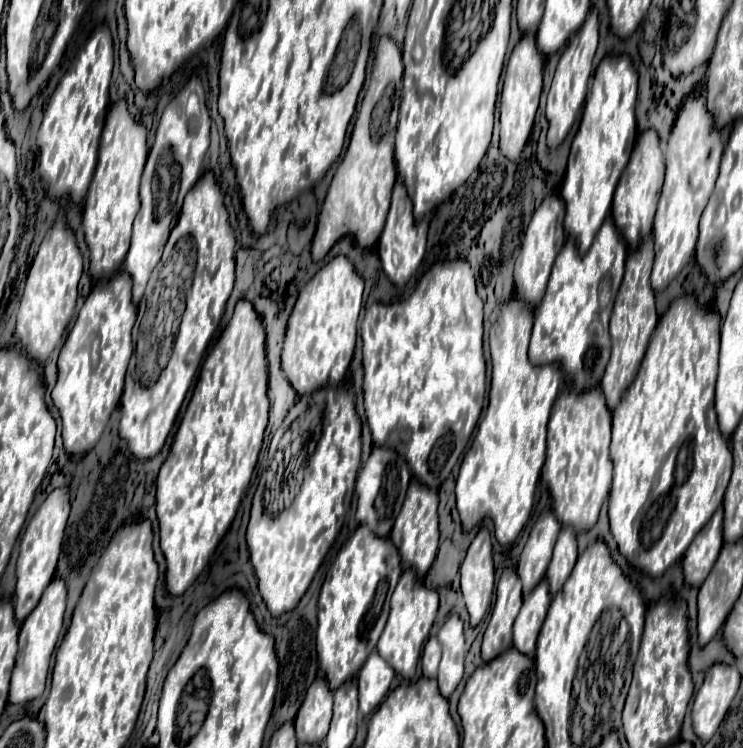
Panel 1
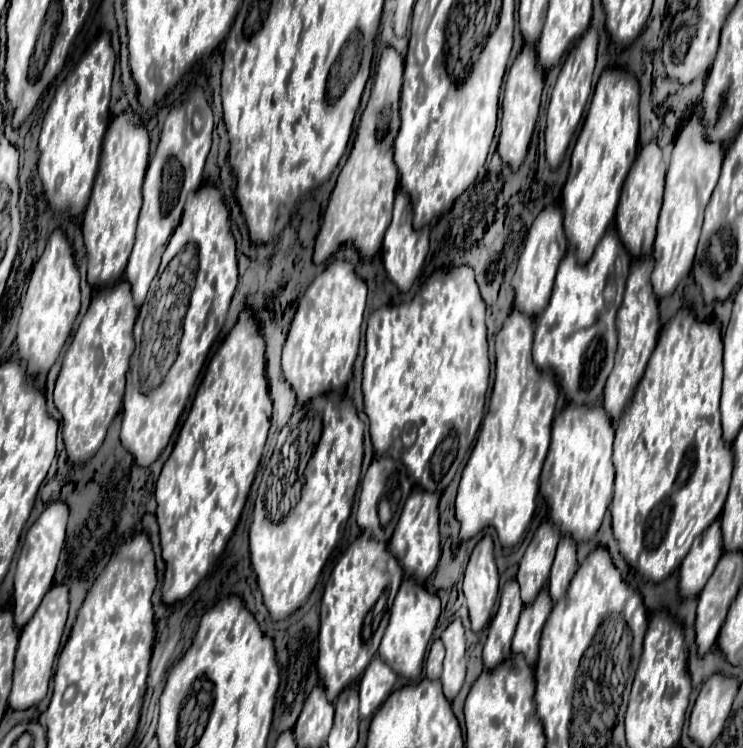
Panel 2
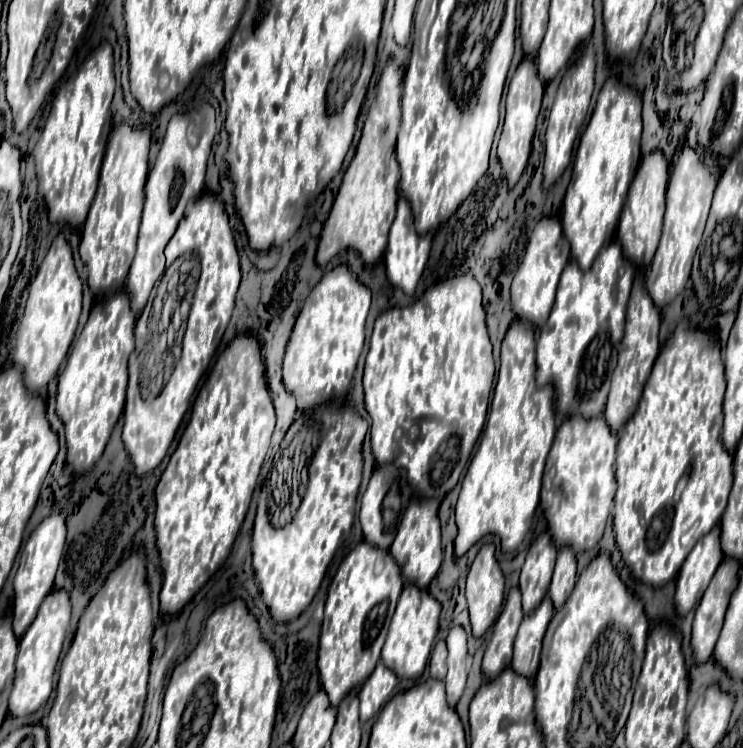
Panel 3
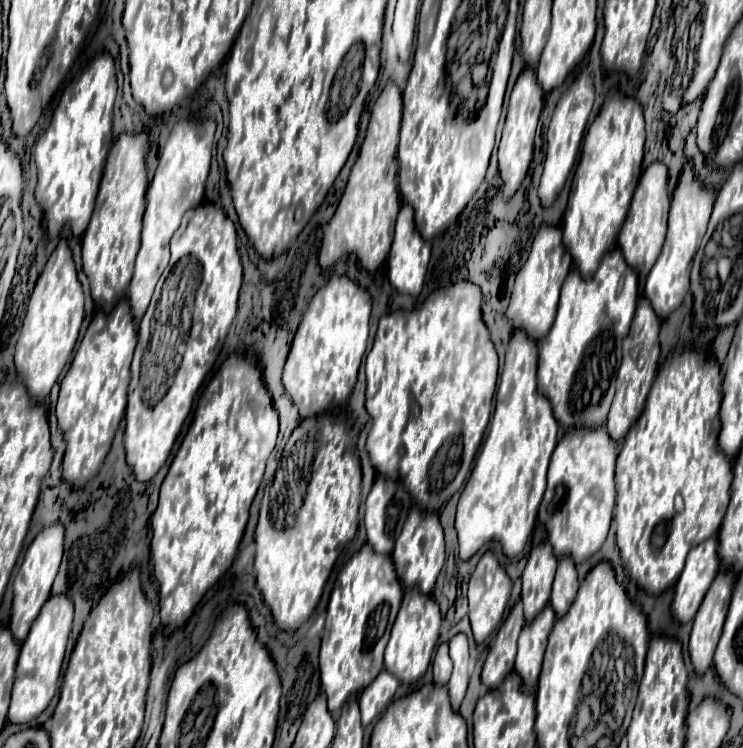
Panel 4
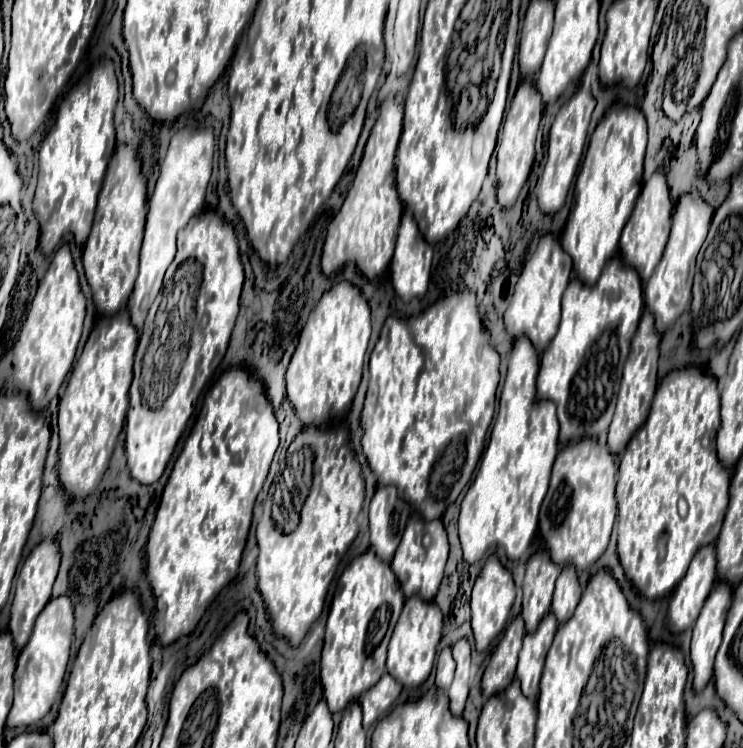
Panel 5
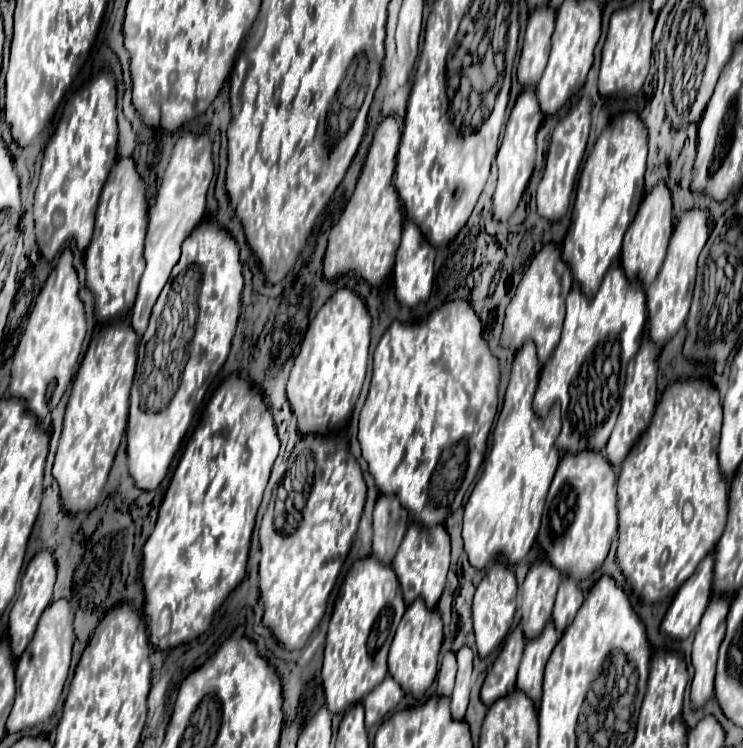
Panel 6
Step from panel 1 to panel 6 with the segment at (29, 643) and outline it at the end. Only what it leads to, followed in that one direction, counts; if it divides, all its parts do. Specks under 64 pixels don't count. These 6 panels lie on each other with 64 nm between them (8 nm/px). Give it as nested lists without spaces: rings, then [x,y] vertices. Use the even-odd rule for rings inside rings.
[[[56,600],[50,604],[50,608],[46,608],[46,612],[42,612],[36,634],[32,642],[28,644],[30,652],[26,648],[26,652],[16,660],[16,690],[18,692],[16,692],[16,700],[14,700],[10,718],[6,724],[8,732],[20,732],[22,728],[32,728],[36,724],[46,722],[52,716],[56,702],[62,694],[62,686],[68,678],[72,644],[74,644],[72,608],[68,600]]]

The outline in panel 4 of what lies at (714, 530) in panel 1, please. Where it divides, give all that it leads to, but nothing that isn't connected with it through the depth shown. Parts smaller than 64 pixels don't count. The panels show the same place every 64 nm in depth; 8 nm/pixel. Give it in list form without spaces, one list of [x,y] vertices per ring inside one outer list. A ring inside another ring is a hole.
[[[712,536],[690,550],[686,558],[686,566],[676,582],[674,602],[672,602],[672,614],[678,622],[690,622],[710,588],[712,580],[716,578],[720,570],[718,560],[718,538]]]

